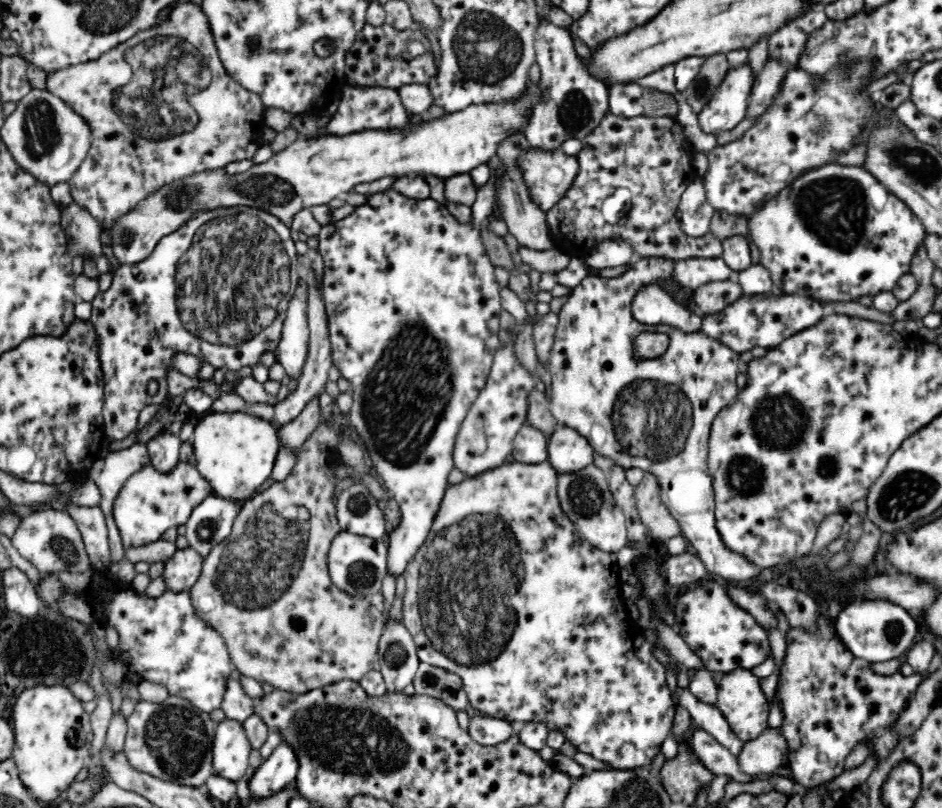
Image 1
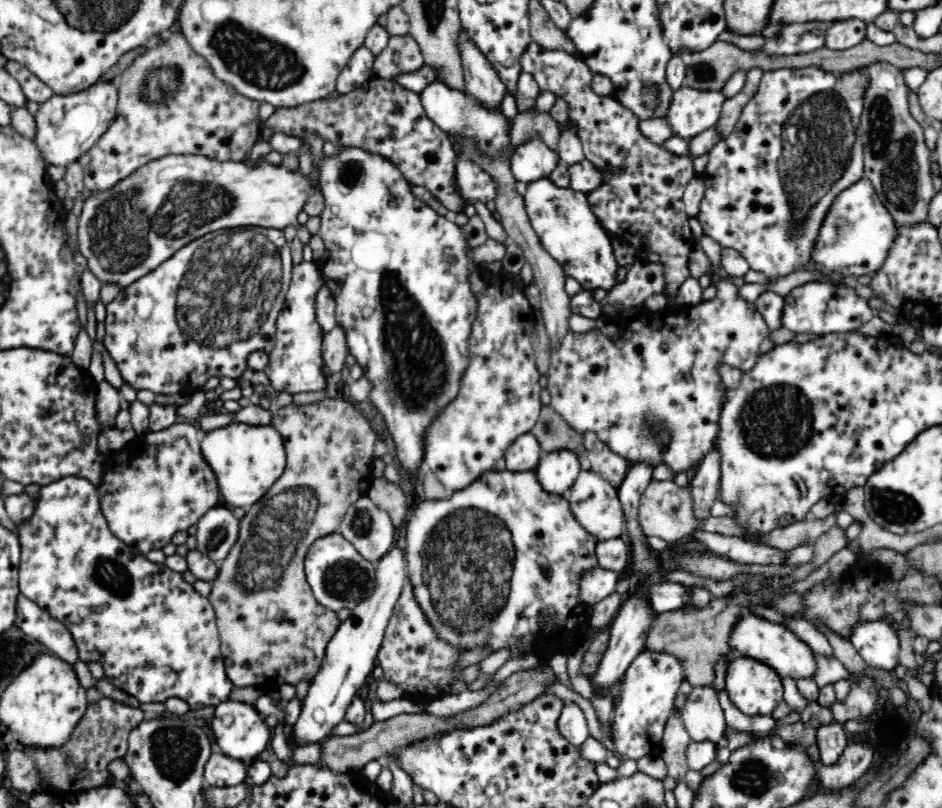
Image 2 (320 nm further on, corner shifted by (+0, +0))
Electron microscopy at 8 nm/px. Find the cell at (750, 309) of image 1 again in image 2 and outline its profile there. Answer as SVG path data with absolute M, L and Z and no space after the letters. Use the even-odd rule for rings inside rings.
M815 281L798 285L785 297L782 323L784 328L796 334L813 333L822 336L856 331L866 322L870 322L875 314L874 309L868 306L867 300L858 296L853 288Z

